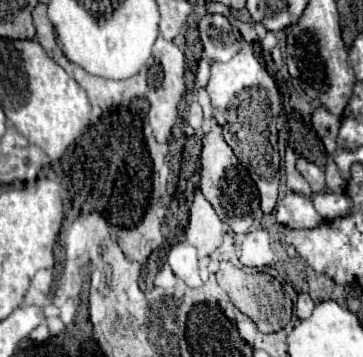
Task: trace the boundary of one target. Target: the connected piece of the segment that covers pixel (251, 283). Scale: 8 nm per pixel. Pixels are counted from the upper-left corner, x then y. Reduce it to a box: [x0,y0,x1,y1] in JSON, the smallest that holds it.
[217,262,291,334]

